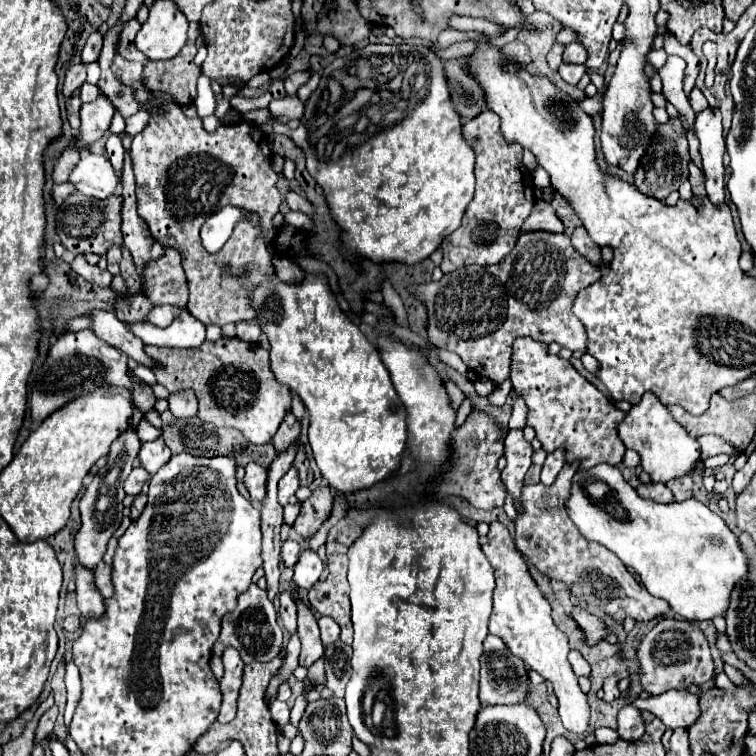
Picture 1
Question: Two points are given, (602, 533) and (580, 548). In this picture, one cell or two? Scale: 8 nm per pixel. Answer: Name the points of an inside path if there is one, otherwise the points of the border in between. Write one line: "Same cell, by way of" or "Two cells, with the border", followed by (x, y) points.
Two cells, with the border (571, 489), (567, 510), (569, 518), (572, 519), (577, 530), (580, 530), (580, 533), (586, 539), (600, 543), (601, 546), (612, 551), (627, 567)

